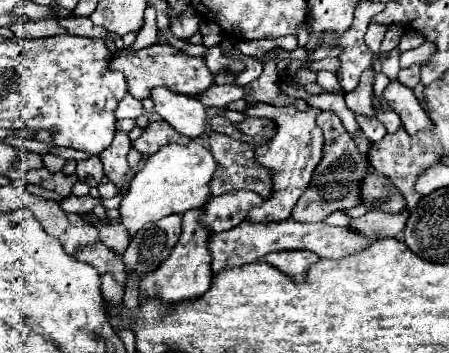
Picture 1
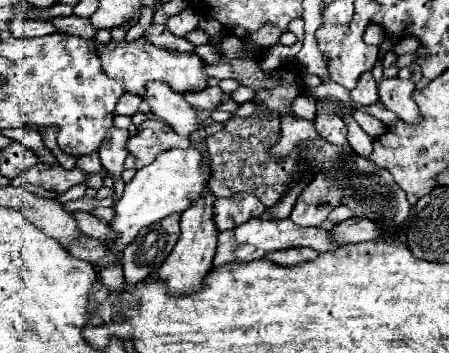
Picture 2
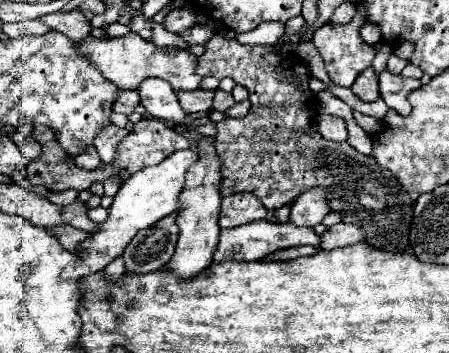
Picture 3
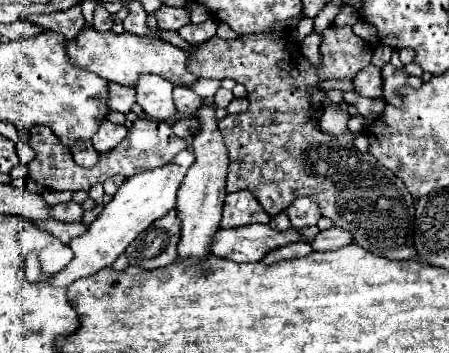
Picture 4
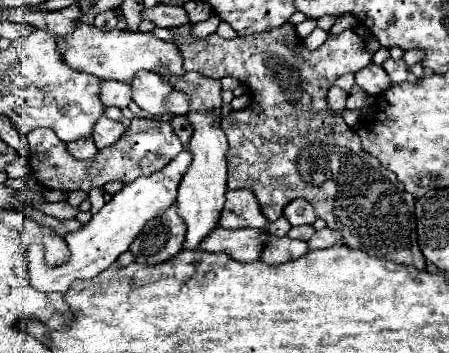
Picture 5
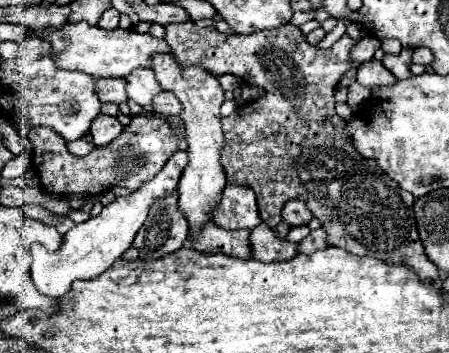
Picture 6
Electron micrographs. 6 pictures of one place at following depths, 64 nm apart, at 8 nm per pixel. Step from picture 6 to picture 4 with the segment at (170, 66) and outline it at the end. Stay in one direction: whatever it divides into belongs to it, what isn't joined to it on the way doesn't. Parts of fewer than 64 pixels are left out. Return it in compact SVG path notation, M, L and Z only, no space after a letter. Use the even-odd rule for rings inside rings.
M200 80L202 88L192 88L196 94L200 94L200 98L204 100L204 108L214 108L214 94L220 88L218 80ZM196 116L200 122L198 134L192 140L194 148L194 164L188 168L184 182L178 188L178 218L182 220L182 238L178 244L178 260L196 256L198 260L204 260L210 252L210 242L220 228L220 216L222 216L222 204L226 198L226 174L228 174L228 150L224 146L222 134L218 130L218 118L212 116Z

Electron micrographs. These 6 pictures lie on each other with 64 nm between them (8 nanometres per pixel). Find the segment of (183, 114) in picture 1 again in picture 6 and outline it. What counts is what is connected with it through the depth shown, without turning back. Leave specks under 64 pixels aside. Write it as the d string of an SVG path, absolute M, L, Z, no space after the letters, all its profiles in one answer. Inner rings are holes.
M138 68L136 72L132 72L132 76L128 76L126 84L128 84L128 98L134 100L136 104L140 104L146 112L150 112L152 98L158 92L162 92L160 84L154 78L152 68Z

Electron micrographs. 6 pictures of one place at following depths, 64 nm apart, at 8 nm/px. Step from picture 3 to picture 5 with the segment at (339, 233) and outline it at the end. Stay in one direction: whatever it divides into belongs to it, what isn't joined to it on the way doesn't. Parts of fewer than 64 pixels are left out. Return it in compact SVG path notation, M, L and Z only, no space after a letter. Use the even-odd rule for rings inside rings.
M322 228L318 232L314 232L314 236L306 242L308 250L316 250L316 248L330 248L334 244L342 244L342 238L338 232L330 230L330 228Z

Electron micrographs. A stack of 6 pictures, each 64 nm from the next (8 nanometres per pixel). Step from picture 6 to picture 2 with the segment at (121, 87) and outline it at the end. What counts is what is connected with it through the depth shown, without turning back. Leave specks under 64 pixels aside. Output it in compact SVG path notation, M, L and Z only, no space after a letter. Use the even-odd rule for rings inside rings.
M124 92L124 96L118 100L116 108L114 108L114 114L122 114L122 116L132 116L138 112L138 106L140 106L142 98L140 96L132 96L128 92Z

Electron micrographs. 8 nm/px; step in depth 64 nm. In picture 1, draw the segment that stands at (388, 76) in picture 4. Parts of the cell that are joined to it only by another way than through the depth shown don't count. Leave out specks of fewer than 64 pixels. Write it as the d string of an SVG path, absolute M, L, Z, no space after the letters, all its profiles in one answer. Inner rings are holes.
M392 80L386 86L386 90L384 90L382 96L384 96L386 104L400 116L404 128L410 134L416 134L420 130L432 128L432 122L430 122L428 114L422 110L422 106L416 100L414 92L410 88L406 88L404 84L400 84L398 80Z

